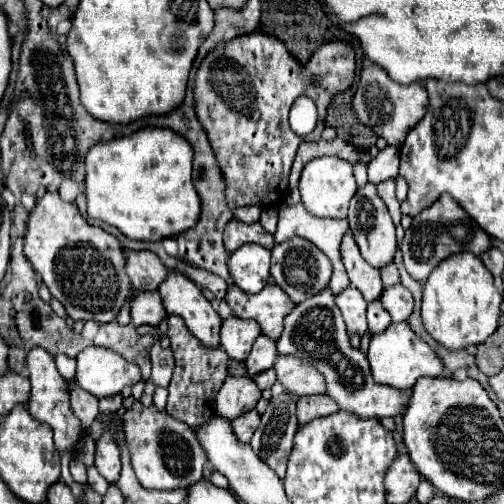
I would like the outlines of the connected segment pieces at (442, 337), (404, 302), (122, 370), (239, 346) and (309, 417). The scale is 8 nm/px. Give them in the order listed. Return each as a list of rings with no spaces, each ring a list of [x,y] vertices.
[[[472,252],[452,254],[430,274],[424,284],[422,320],[428,334],[450,350],[462,350],[486,342],[498,328],[502,294],[496,290],[492,274]]]
[[[402,284],[386,288],[384,294],[382,294],[382,298],[380,298],[380,302],[390,312],[392,322],[406,320],[412,314],[412,306],[414,306],[410,290],[406,290]]]
[[[100,346],[86,348],[86,350],[82,350],[82,352],[78,354],[76,362],[78,362],[76,382],[78,382],[86,392],[90,392],[90,394],[96,396],[96,398],[120,394],[124,386],[134,386],[134,384],[138,384],[138,382],[142,380],[140,368],[138,368],[134,362],[124,360],[120,354],[116,354],[114,350],[108,350],[108,348],[100,348]]]
[[[230,316],[222,322],[220,346],[228,354],[228,358],[244,362],[248,350],[252,348],[258,336],[260,336],[260,326],[254,320],[240,320],[236,316]]]
[[[304,396],[298,400],[296,414],[298,414],[300,424],[308,424],[316,418],[336,414],[338,410],[340,410],[338,404],[330,396]]]

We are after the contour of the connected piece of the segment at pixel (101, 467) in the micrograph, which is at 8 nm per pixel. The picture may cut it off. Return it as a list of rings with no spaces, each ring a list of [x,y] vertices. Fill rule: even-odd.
[[[114,418],[108,422],[108,430],[106,434],[96,442],[96,468],[102,474],[102,478],[106,478],[110,484],[116,482],[116,478],[120,478],[120,452],[118,446],[112,442],[112,432],[114,432]]]

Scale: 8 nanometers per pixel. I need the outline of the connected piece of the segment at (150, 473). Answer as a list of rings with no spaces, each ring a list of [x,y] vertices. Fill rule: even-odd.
[[[134,402],[122,416],[128,450],[132,454],[132,466],[136,478],[146,490],[178,490],[188,488],[202,480],[204,474],[204,450],[196,442],[196,434],[180,420],[174,420],[168,412],[158,412],[154,406],[144,408]]]

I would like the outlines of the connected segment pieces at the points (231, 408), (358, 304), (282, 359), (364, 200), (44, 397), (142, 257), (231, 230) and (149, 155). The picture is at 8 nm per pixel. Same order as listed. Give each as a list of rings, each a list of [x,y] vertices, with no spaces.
[[[228,376],[216,396],[216,410],[220,416],[234,420],[240,414],[254,410],[260,398],[262,398],[262,392],[256,386],[256,382],[252,382],[252,378]]]
[[[346,288],[340,296],[336,296],[336,306],[340,308],[340,312],[344,316],[348,334],[358,334],[358,336],[368,334],[366,302],[358,290]]]
[[[278,356],[274,368],[288,394],[296,398],[304,394],[326,394],[324,376],[304,360],[294,356]]]
[[[366,184],[364,188],[358,188],[356,196],[350,202],[348,222],[350,222],[350,230],[354,234],[354,240],[356,240],[360,252],[362,252],[362,256],[368,264],[372,264],[374,268],[384,268],[394,260],[394,254],[396,254],[396,248],[398,248],[394,224],[392,224],[392,218],[388,214],[384,200],[376,194],[374,184]]]
[[[32,348],[26,358],[26,370],[28,370],[30,384],[32,384],[32,394],[30,394],[30,402],[28,402],[30,416],[52,428],[54,446],[60,454],[68,452],[68,450],[76,452],[76,444],[78,444],[80,436],[84,434],[84,430],[82,430],[80,420],[74,416],[74,412],[70,408],[70,390],[68,390],[68,384],[64,382],[64,378],[56,370],[54,356],[48,354],[44,348]]]
[[[128,252],[126,272],[136,290],[158,290],[158,286],[168,278],[168,268],[160,262],[154,252]]]
[[[230,220],[226,230],[224,230],[224,246],[228,252],[234,252],[238,250],[242,244],[248,244],[248,242],[254,242],[254,244],[260,244],[264,248],[272,248],[274,246],[274,238],[272,234],[268,234],[260,222],[254,222],[254,224],[244,224],[244,222],[238,222],[238,220]]]
[[[146,128],[126,138],[98,142],[86,156],[88,216],[118,228],[126,238],[158,242],[194,228],[202,204],[192,184],[194,152],[174,130]]]

